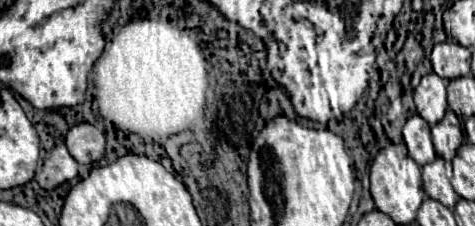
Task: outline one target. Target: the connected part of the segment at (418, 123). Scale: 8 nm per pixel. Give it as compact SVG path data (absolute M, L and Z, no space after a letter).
M411 116L403 128L403 138L409 148L409 156L419 164L425 166L435 160L435 148L431 142L431 126L421 116Z

